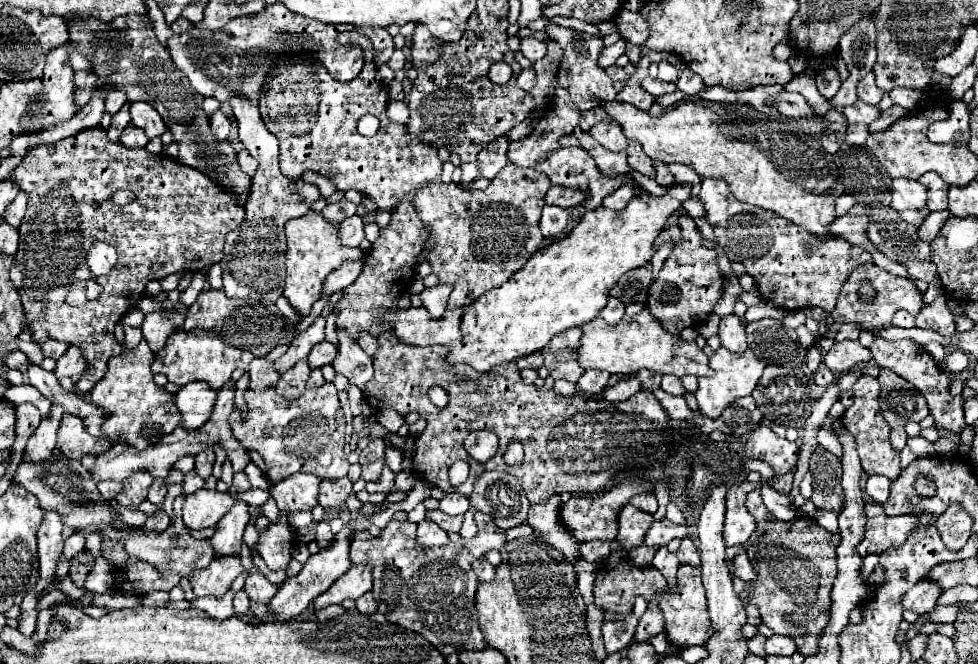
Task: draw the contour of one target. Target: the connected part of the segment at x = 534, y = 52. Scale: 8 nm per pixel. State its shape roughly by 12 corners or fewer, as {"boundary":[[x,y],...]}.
{"boundary":[[522,39],[522,53],[534,63],[546,55],[546,43]]}

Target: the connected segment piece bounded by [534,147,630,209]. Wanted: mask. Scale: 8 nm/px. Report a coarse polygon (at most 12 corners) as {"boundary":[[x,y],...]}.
{"boundary":[[582,147],[552,151],[534,165],[552,185],[590,193],[586,209],[630,177],[606,177]]}

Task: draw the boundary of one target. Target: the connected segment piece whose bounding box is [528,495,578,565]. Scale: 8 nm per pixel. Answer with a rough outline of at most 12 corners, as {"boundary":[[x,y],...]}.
{"boundary":[[560,497],[532,503],[532,525],[576,565],[576,541],[560,523]]}

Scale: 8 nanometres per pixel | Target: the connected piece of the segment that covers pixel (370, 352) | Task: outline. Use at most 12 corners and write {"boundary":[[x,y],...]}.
{"boundary":[[364,333],[358,345],[374,359],[378,351],[378,339]]}

